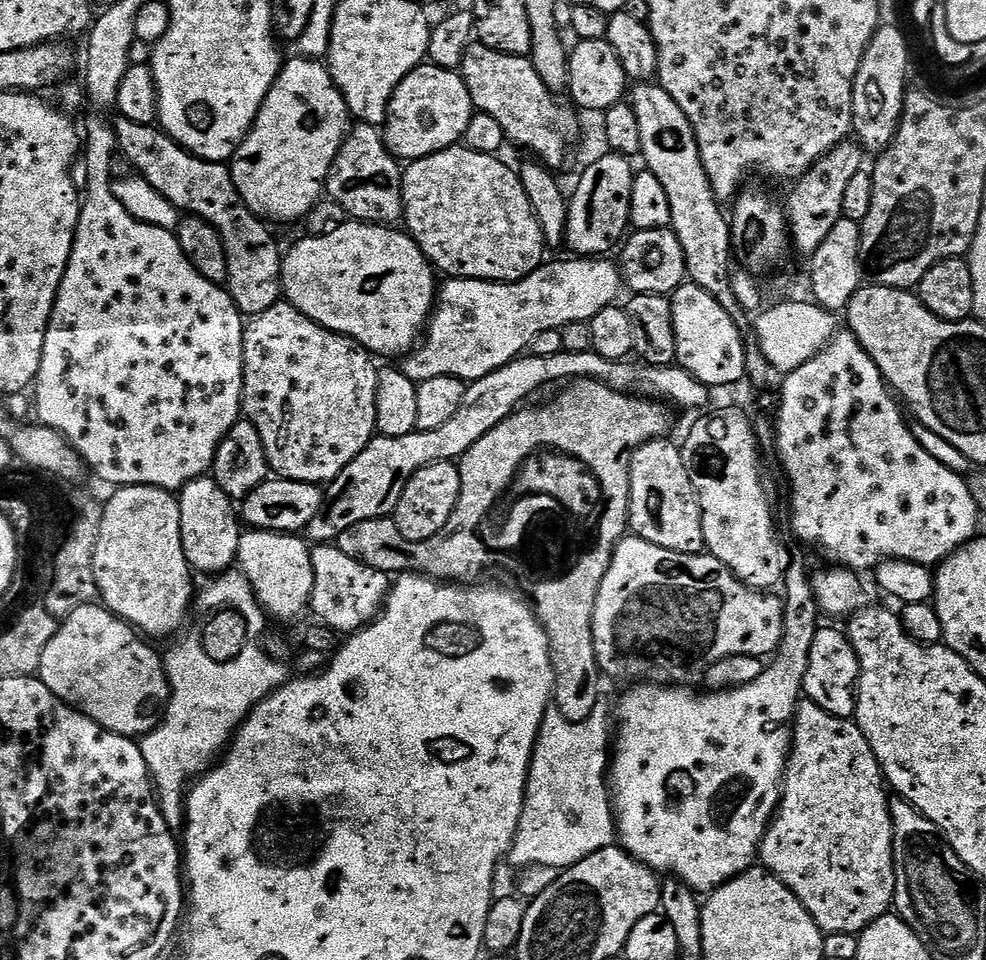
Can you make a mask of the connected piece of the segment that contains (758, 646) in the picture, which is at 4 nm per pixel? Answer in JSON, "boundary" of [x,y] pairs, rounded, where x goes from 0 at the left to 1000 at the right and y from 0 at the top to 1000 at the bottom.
{"boundary":[[[634,557],[633,561],[625,568],[621,575],[621,584],[615,594],[615,602],[611,602],[611,610],[606,615],[606,623],[602,627],[602,677],[604,690],[610,701],[621,708],[634,708],[637,715],[644,715],[650,710],[662,713],[676,713],[678,715],[694,715],[699,711],[701,704],[709,705],[718,697],[723,688],[740,685],[741,683],[769,683],[779,685],[791,674],[791,666],[795,664],[795,631],[796,626],[790,620],[780,619],[770,613],[759,613],[745,600],[728,581],[717,577],[705,579],[704,577],[688,577],[684,573],[675,573],[671,569],[663,569],[663,565],[655,565],[649,558]]]}

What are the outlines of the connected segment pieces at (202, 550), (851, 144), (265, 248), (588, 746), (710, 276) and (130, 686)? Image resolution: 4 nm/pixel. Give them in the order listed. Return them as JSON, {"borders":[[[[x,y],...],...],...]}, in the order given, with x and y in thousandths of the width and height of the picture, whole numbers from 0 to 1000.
{"borders":[[[[209,495],[202,496],[197,502],[184,508],[181,520],[185,573],[192,588],[200,597],[230,597],[234,593],[231,591],[240,586],[239,578],[245,557],[245,542],[235,518],[229,515],[229,510],[225,510],[225,506],[221,506],[221,502],[216,500],[214,495]]],[[[861,144],[854,147],[846,156],[842,156],[833,167],[819,177],[819,180],[812,183],[810,188],[802,193],[803,201],[799,204],[797,211],[797,224],[799,227],[799,241],[804,257],[807,257],[816,265],[823,267],[827,264],[832,254],[836,252],[842,240],[855,226],[855,206],[858,201],[858,194],[862,185],[874,177],[872,171],[878,166],[871,149]]],[[[125,123],[119,126],[121,161],[130,168],[137,182],[150,190],[184,222],[207,228],[217,240],[221,240],[229,260],[229,299],[243,326],[255,331],[266,327],[266,323],[285,316],[286,258],[280,255],[280,250],[276,247],[277,239],[263,225],[259,225],[249,215],[249,210],[245,210],[235,189],[234,174],[230,170],[209,168],[195,161],[161,132],[132,127]]],[[[605,735],[602,744],[598,744],[598,748],[594,748],[594,752],[578,752],[574,748],[570,748],[567,736],[557,736],[556,742],[550,748],[548,764],[540,782],[540,793],[535,799],[535,821],[531,825],[531,843],[525,856],[525,865],[519,878],[519,884],[517,884],[513,893],[514,899],[523,900],[522,903],[524,905],[537,904],[539,900],[545,900],[546,902],[562,902],[571,906],[577,904],[580,900],[590,898],[590,894],[598,894],[598,890],[602,890],[612,883],[622,882],[626,878],[625,848],[621,826],[619,824],[619,780],[622,778],[622,775],[623,754],[622,751],[621,754],[617,751],[617,742],[613,739],[613,735]]],[[[651,85],[644,89],[642,94],[639,107],[650,143],[649,165],[654,169],[654,176],[661,179],[674,195],[675,206],[680,211],[680,236],[688,252],[692,252],[692,265],[698,278],[697,291],[724,309],[742,328],[751,343],[758,343],[758,338],[759,341],[761,338],[760,326],[751,320],[742,301],[744,255],[741,234],[737,224],[730,221],[731,214],[723,202],[715,174],[712,173],[710,150],[703,132],[688,106],[668,86]]],[[[94,627],[64,643],[55,665],[51,665],[51,669],[47,669],[47,677],[43,677],[39,706],[59,728],[87,744],[108,760],[141,769],[158,757],[160,747],[170,732],[171,723],[170,703],[166,700],[163,680],[154,679],[149,669],[151,670],[134,651]]]]}

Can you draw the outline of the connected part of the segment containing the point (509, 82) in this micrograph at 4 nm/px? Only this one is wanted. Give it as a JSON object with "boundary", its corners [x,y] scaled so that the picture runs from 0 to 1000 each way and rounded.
{"boundary":[[[480,44],[467,66],[466,76],[477,94],[479,111],[492,117],[509,131],[512,143],[527,154],[541,158],[543,166],[557,177],[565,177],[576,167],[588,144],[588,129],[583,111],[571,108],[546,81],[535,58],[518,58]]]}

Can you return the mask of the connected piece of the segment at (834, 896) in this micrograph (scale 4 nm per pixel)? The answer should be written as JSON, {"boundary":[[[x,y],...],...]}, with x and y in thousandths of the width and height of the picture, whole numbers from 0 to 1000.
{"boundary":[[[815,727],[807,735],[807,744],[803,756],[803,782],[799,785],[799,798],[795,802],[795,819],[791,831],[791,841],[787,843],[775,876],[771,878],[770,899],[778,907],[794,919],[813,940],[813,944],[826,956],[832,970],[839,972],[859,971],[871,973],[881,967],[886,959],[902,953],[909,936],[909,903],[907,902],[907,885],[905,884],[905,844],[901,838],[901,825],[897,803],[892,801],[886,781],[882,781],[882,773],[878,773],[878,765],[869,756],[867,749],[847,746],[834,740],[823,729]]]}

